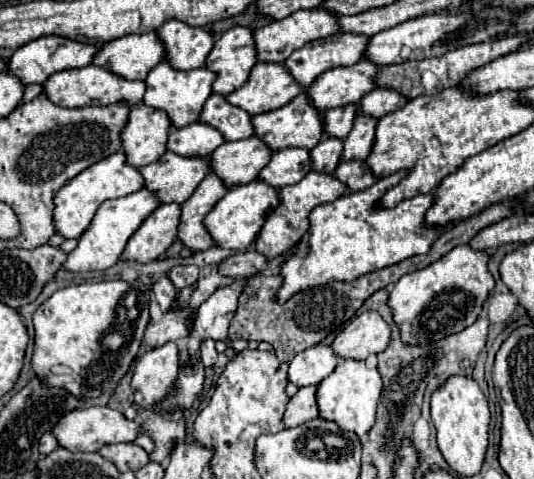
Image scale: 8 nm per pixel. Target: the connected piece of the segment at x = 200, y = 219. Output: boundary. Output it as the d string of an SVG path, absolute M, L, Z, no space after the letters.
M210 172L192 198L182 204L182 222L178 228L178 238L192 250L208 250L214 246L214 240L204 224L204 218L208 212L216 206L216 202L228 192L222 178L218 178L214 172Z

